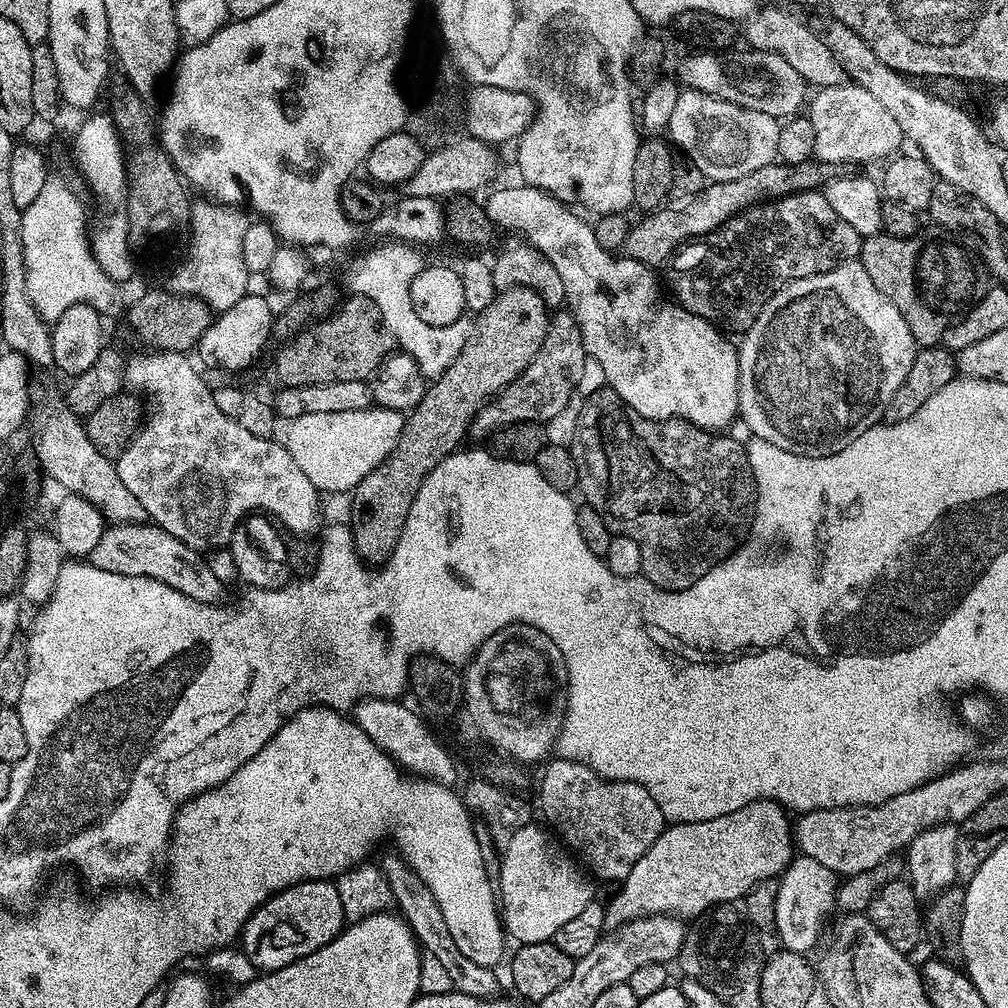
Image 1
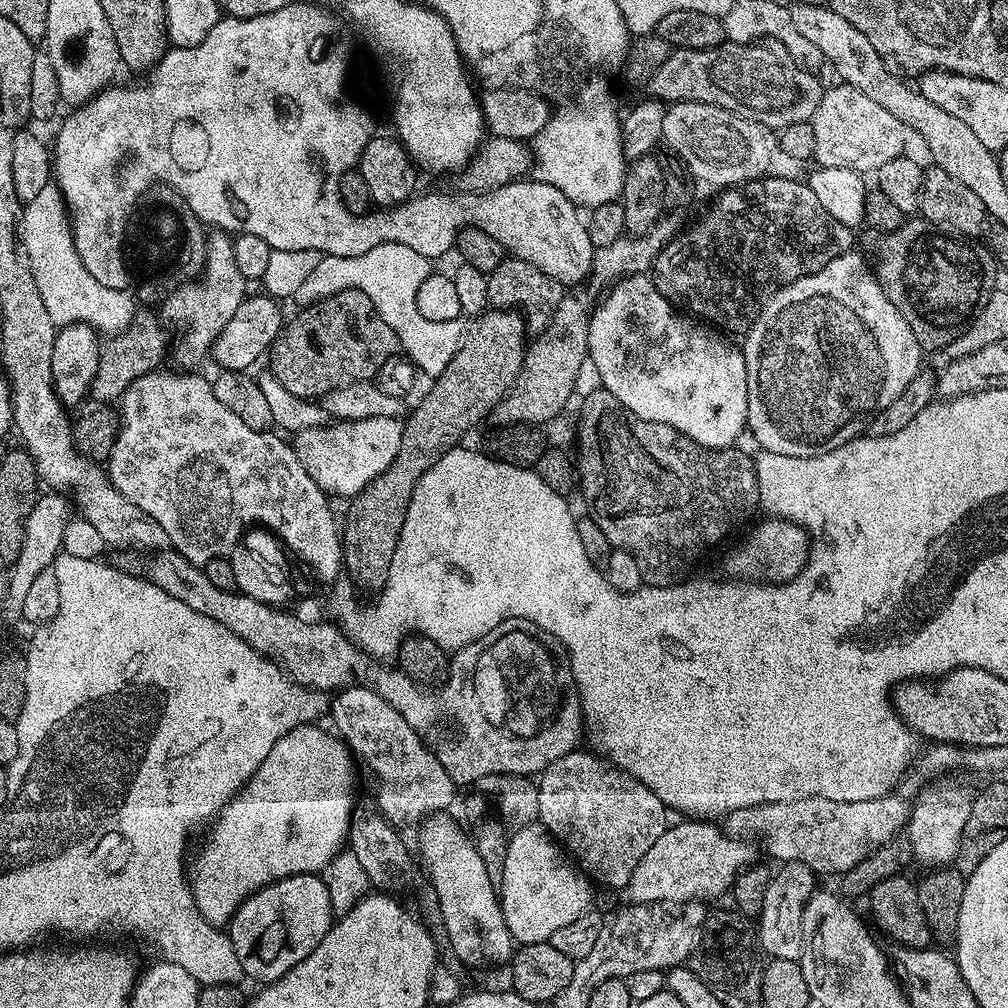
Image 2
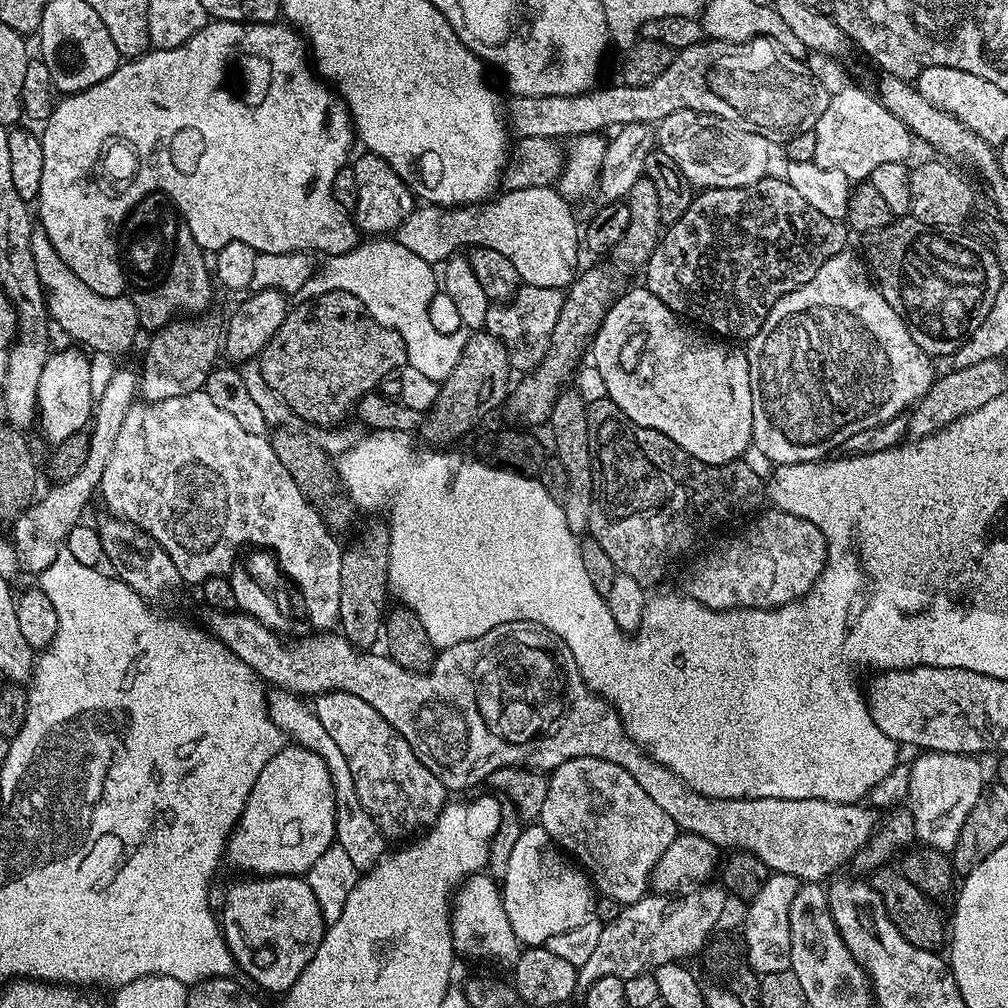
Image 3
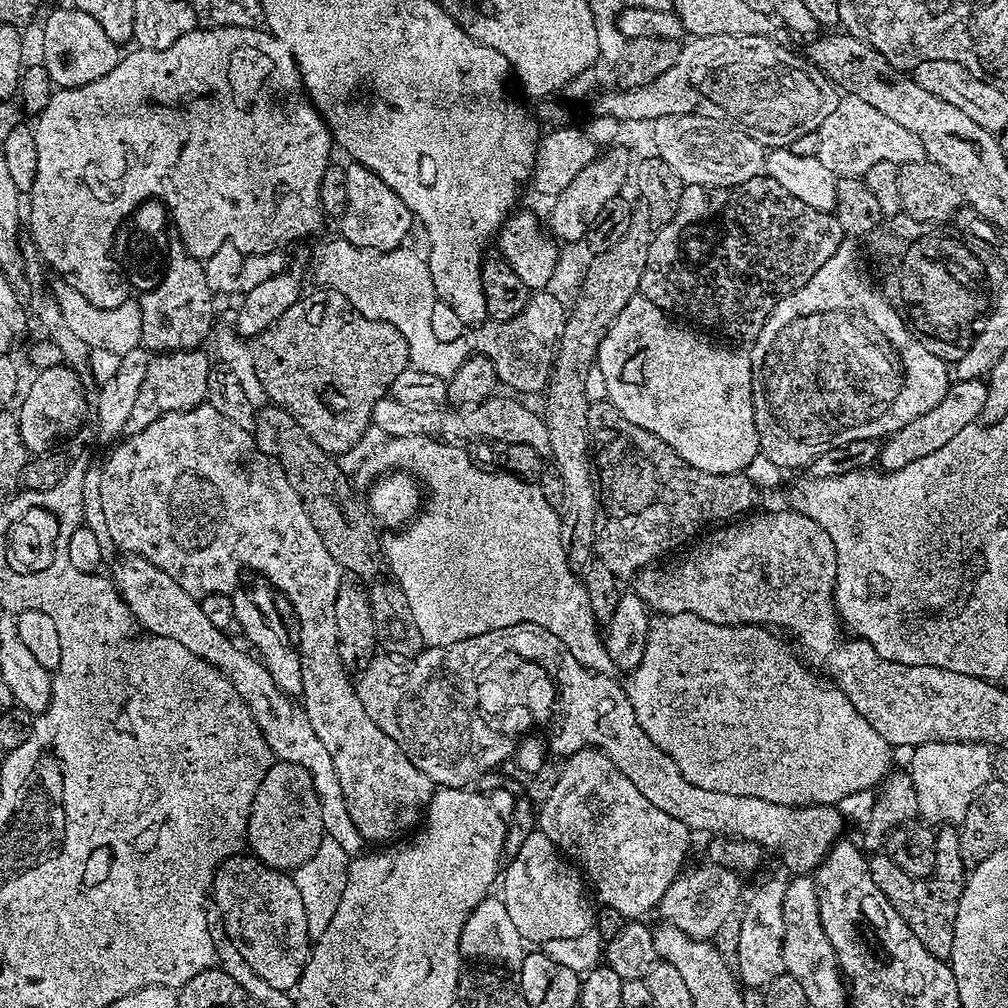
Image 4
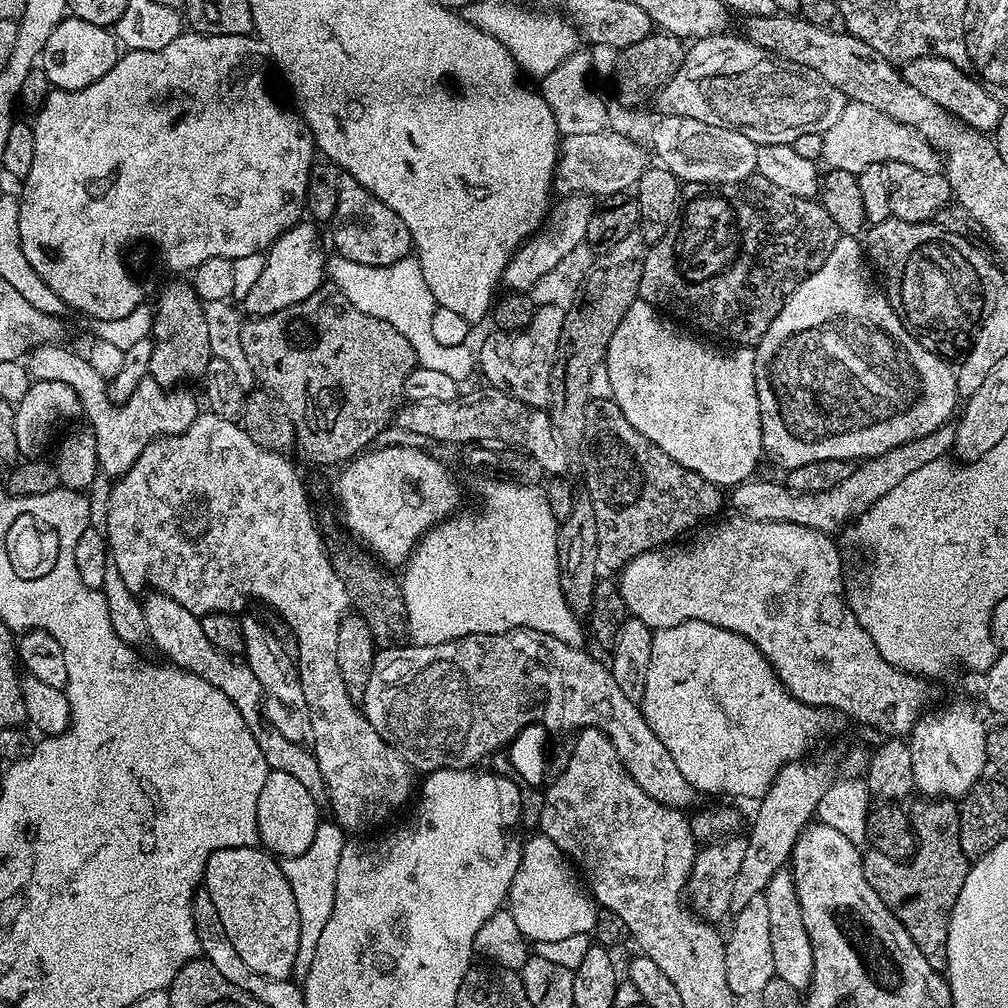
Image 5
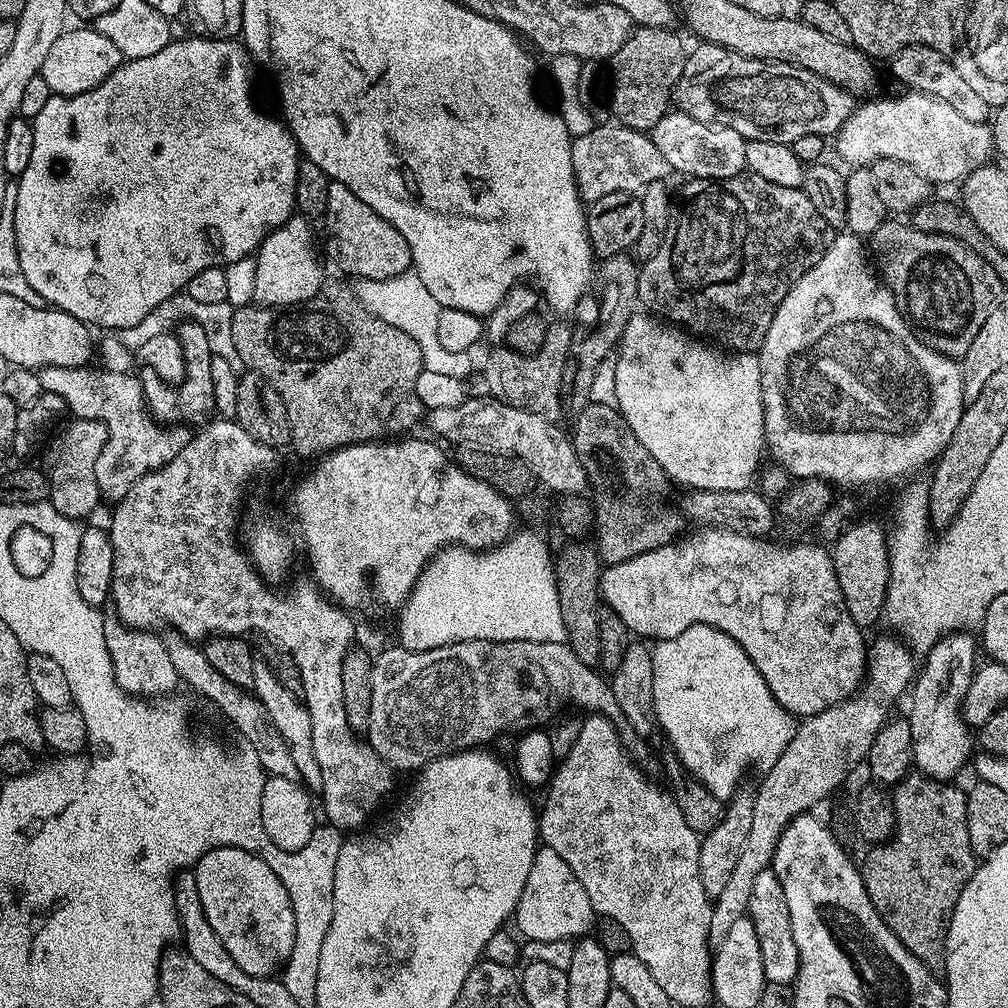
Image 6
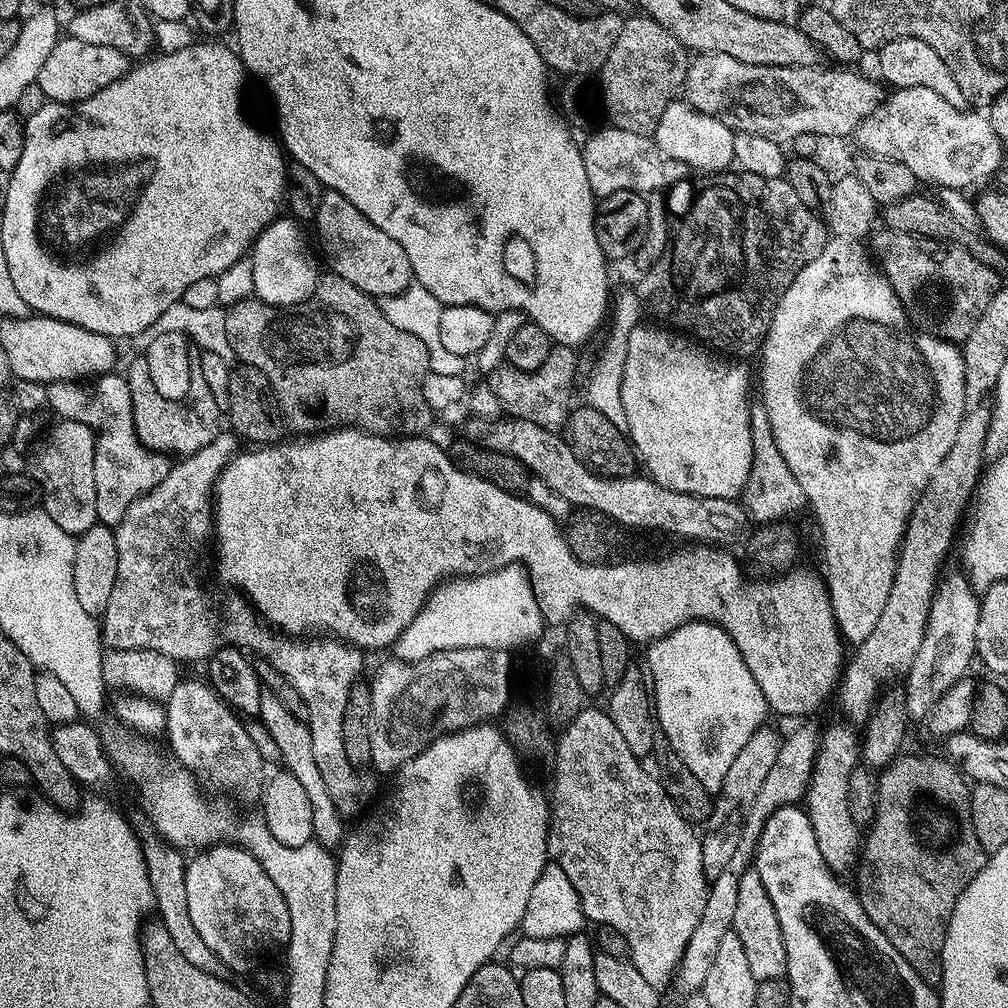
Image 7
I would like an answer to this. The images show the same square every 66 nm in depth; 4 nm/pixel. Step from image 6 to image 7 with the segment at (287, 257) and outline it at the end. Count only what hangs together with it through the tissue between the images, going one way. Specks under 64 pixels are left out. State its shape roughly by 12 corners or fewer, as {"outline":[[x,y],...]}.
{"outline":[[295,219],[269,224],[250,249],[255,299],[311,298],[316,260]]}

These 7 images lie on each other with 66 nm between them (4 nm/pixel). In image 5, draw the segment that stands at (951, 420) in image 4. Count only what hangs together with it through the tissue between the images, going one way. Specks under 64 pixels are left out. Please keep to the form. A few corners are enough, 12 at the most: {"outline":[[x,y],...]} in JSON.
{"outline":[[951,427],[865,460],[827,492],[749,478],[745,520],[836,534],[906,474],[953,451]]}

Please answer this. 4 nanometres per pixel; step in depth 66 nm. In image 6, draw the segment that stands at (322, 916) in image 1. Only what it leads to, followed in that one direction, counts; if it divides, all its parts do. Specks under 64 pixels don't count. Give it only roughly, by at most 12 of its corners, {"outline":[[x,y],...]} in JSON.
{"outline":[[241,848],[195,864],[206,922],[246,974],[294,950],[282,878]]}

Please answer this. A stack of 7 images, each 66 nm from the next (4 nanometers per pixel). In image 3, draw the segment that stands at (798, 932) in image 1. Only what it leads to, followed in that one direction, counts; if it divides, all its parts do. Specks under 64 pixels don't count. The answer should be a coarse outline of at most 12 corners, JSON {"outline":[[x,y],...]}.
{"outline":[[774,872],[744,916],[748,965],[789,971],[790,902],[801,881]]}

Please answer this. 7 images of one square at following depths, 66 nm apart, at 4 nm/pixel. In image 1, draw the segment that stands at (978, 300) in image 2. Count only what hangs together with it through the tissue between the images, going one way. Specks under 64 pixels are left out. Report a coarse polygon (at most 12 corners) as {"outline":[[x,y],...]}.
{"outline":[[940,236],[863,237],[858,262],[921,349],[990,291]]}

